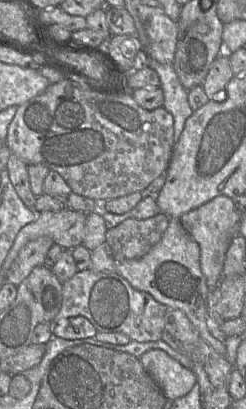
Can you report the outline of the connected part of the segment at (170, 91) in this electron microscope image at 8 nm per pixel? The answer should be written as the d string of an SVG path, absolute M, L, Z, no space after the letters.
M150 59L149 66L160 78L160 87L164 93L163 108L174 118L174 142L178 142L186 120L193 114L188 102L188 91L181 84L173 64L162 64Z

